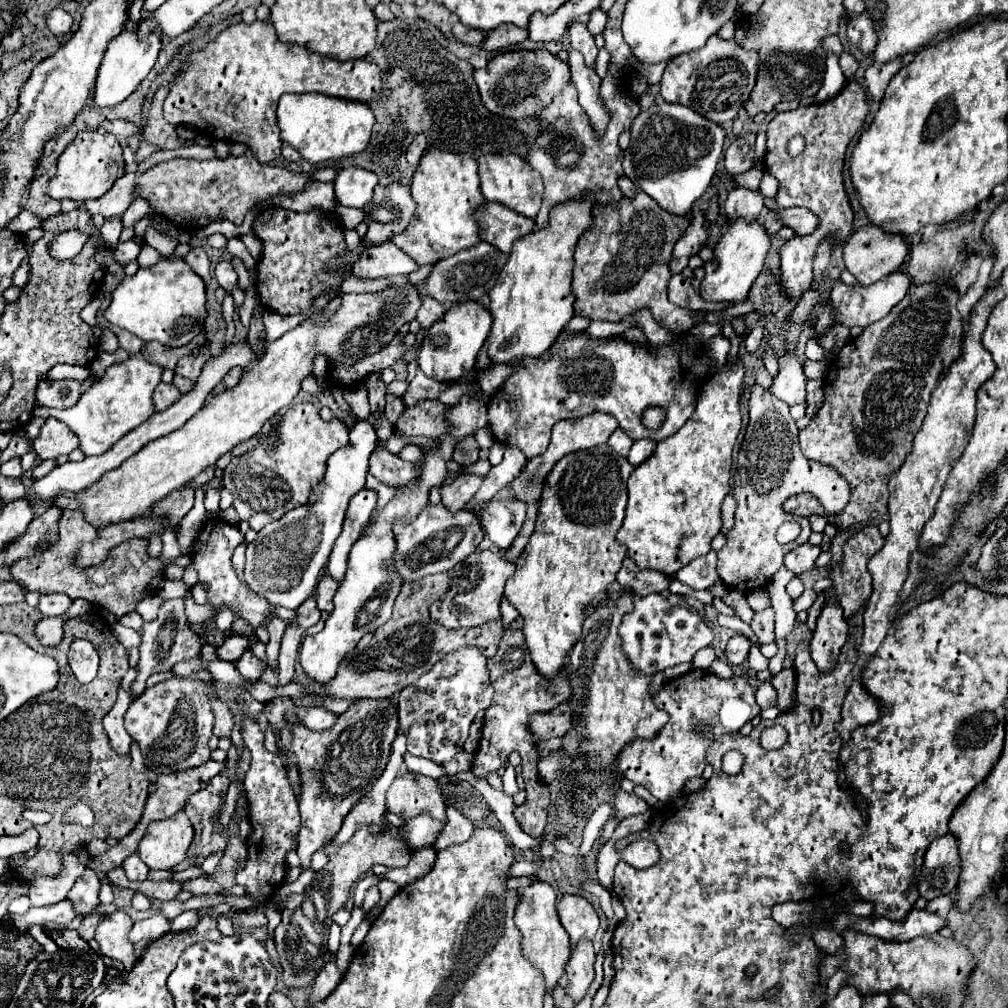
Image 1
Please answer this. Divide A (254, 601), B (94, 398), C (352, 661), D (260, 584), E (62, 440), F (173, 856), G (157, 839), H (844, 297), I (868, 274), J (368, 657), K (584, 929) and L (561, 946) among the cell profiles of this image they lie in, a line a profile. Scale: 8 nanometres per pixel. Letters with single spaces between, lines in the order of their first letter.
A
B
C J
D
E
F G
H
I
K
L

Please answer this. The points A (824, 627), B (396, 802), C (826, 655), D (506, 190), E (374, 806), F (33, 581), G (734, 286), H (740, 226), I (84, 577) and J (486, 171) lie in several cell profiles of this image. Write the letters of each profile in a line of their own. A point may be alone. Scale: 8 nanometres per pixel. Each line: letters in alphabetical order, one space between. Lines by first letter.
A C
B
D J
E
F I
G H

